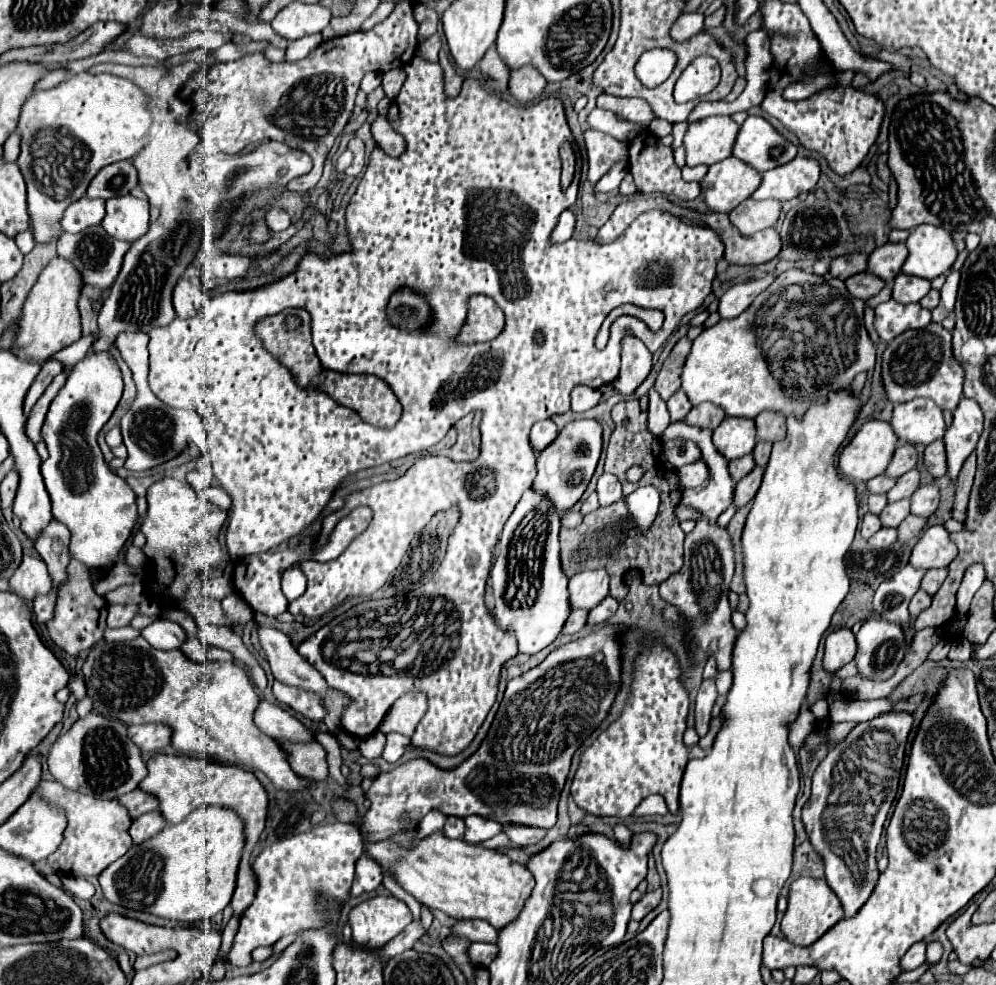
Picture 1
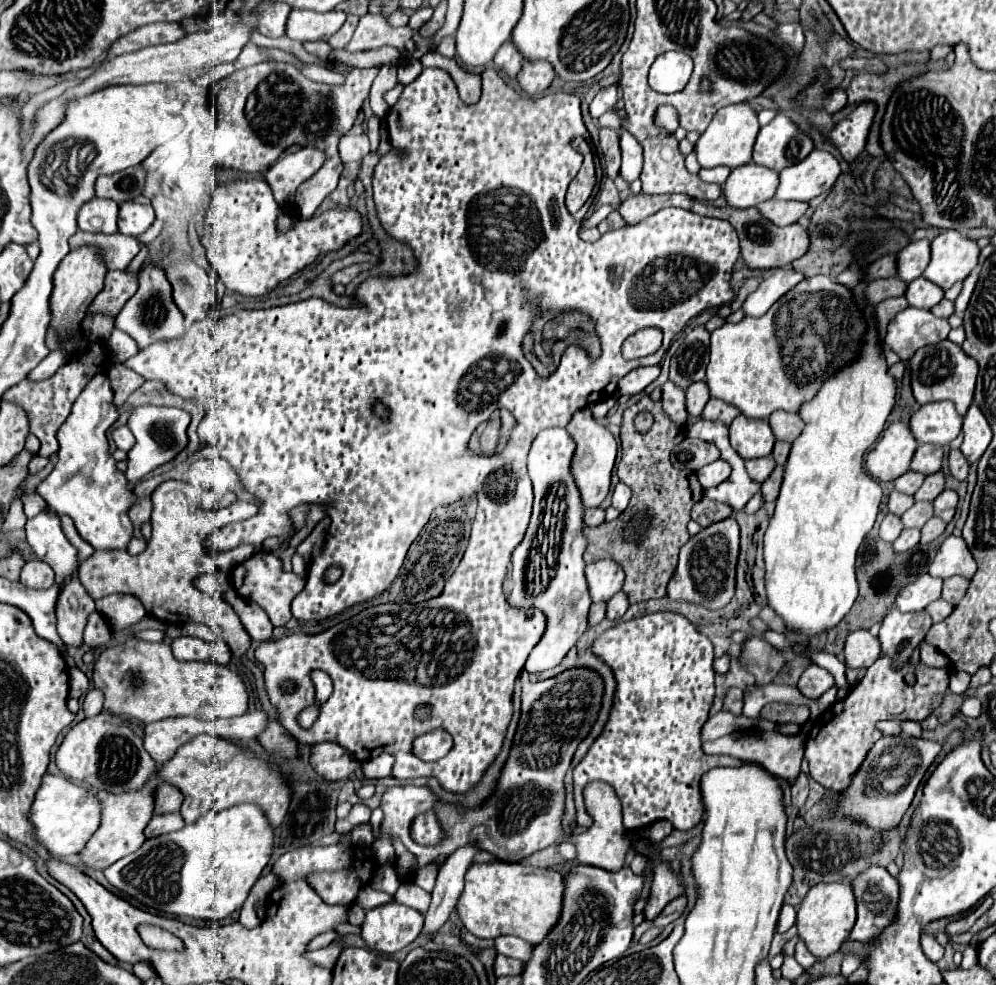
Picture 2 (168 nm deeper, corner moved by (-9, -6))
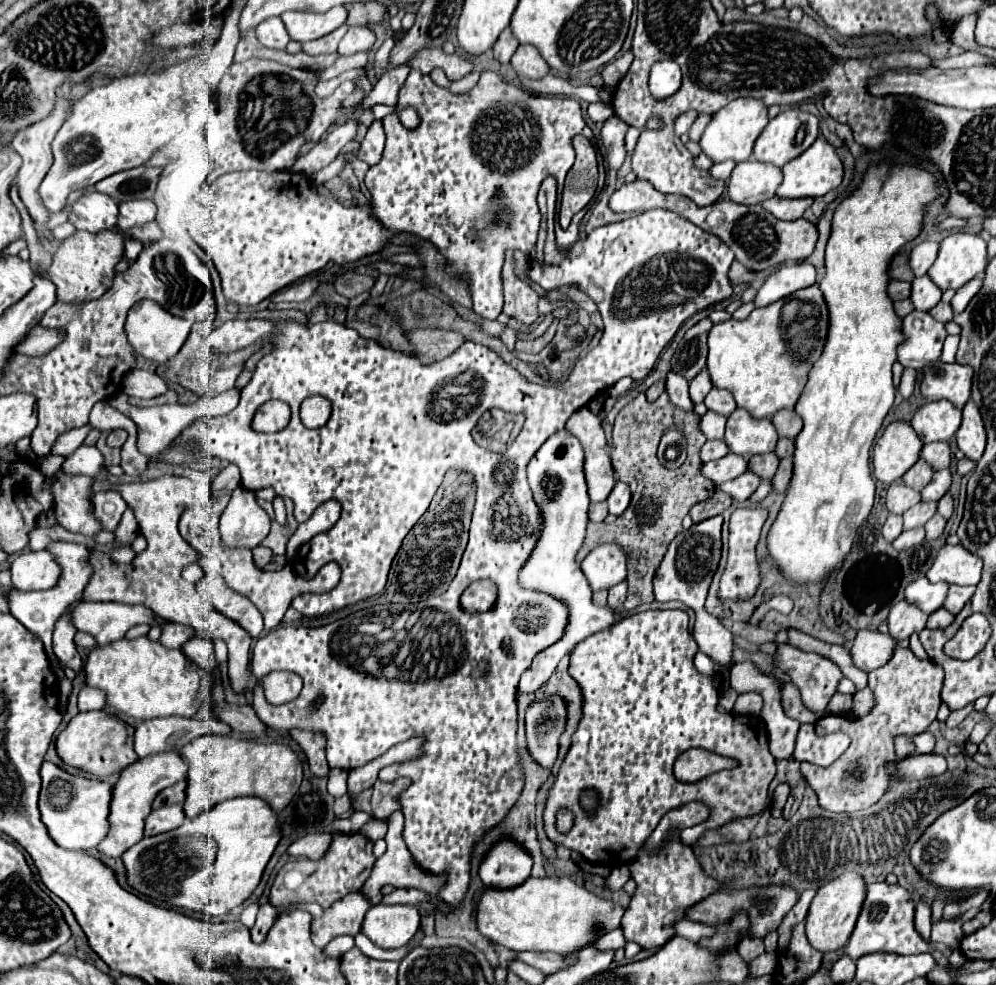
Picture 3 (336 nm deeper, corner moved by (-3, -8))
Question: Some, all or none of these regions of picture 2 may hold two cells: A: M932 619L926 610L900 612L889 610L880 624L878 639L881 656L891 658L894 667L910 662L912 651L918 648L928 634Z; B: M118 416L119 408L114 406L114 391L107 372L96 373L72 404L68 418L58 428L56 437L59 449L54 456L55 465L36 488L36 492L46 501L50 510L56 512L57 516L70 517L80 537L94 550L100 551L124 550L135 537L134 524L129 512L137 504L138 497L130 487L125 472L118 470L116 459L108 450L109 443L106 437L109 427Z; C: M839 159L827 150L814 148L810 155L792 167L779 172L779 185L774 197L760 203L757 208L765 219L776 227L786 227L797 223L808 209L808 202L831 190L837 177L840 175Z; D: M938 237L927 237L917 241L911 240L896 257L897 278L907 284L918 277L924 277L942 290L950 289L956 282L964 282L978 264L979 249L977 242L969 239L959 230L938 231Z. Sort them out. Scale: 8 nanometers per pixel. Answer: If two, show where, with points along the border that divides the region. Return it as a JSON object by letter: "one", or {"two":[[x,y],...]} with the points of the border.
{"A":"one","B":"one","C":{"two":[[772,198],[790,200],[807,202]]},"D":{"two":[[930,237],[930,256],[921,275]]}}

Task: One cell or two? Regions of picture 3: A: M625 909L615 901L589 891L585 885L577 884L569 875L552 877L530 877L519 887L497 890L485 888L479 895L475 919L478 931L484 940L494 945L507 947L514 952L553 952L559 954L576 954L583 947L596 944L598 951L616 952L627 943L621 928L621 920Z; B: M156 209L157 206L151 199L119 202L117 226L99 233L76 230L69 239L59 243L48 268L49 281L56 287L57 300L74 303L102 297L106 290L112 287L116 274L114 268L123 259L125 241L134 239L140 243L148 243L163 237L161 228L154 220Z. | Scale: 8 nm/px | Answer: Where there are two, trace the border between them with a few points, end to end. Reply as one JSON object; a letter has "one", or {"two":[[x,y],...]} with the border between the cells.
{"A":{"two":[[620,928],[616,927],[609,930],[596,943]]},"B":{"two":[[153,220],[134,225],[126,230],[120,229],[117,225]]}}

